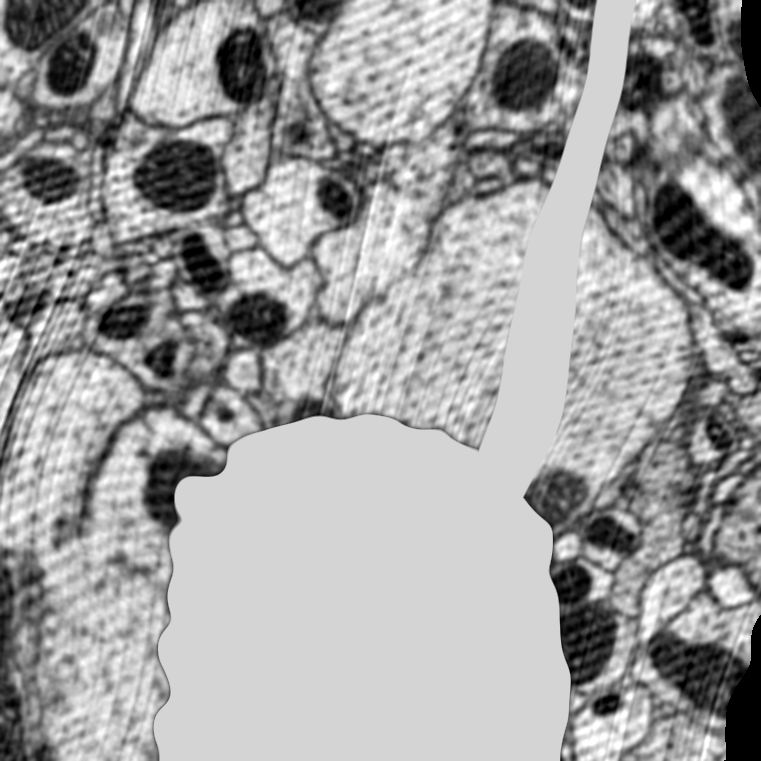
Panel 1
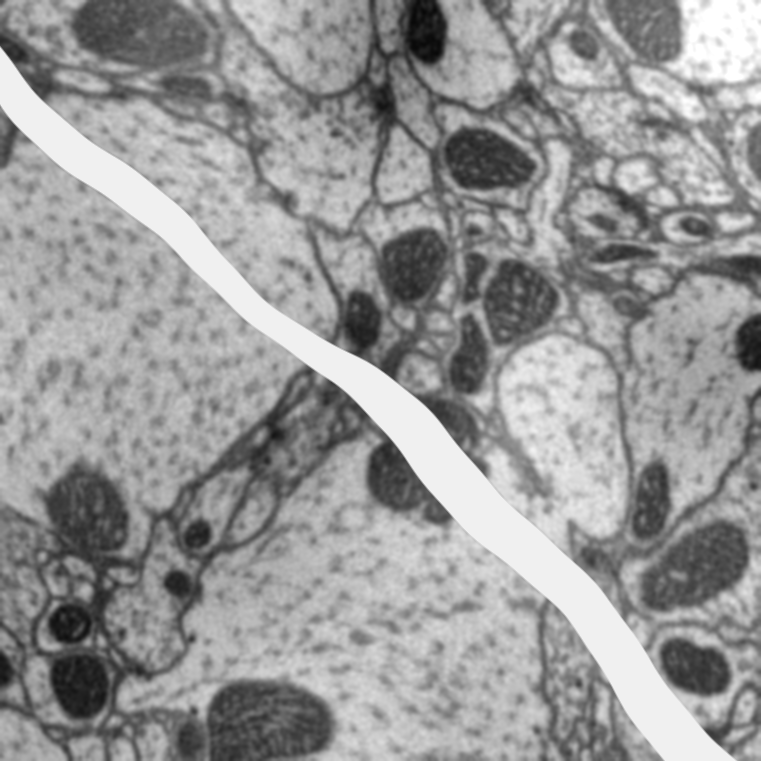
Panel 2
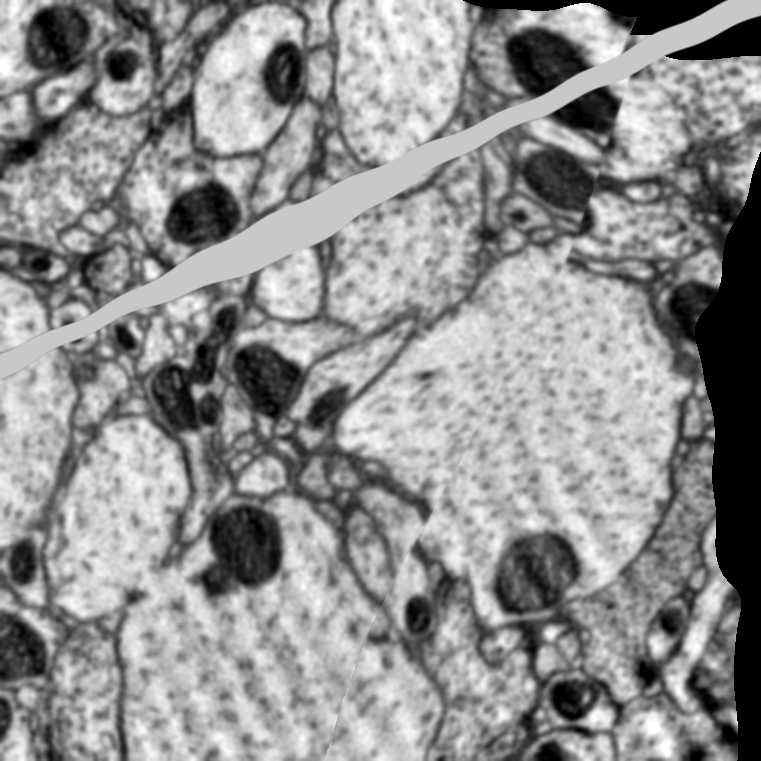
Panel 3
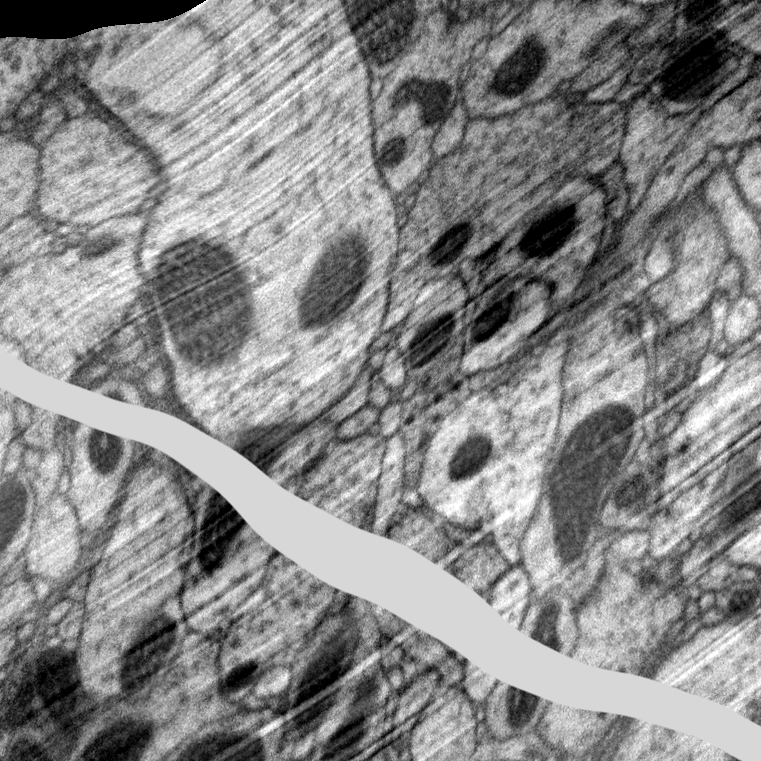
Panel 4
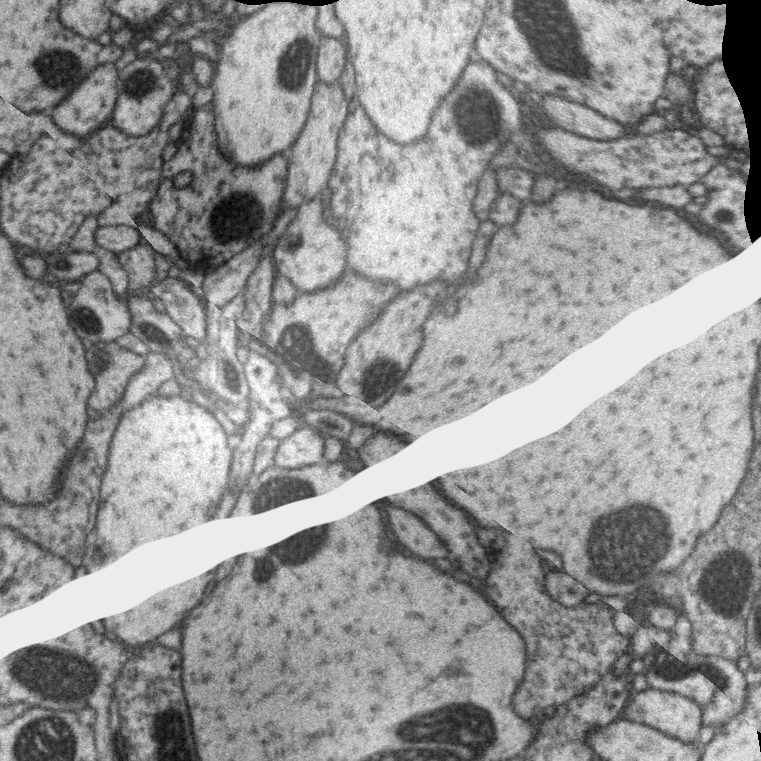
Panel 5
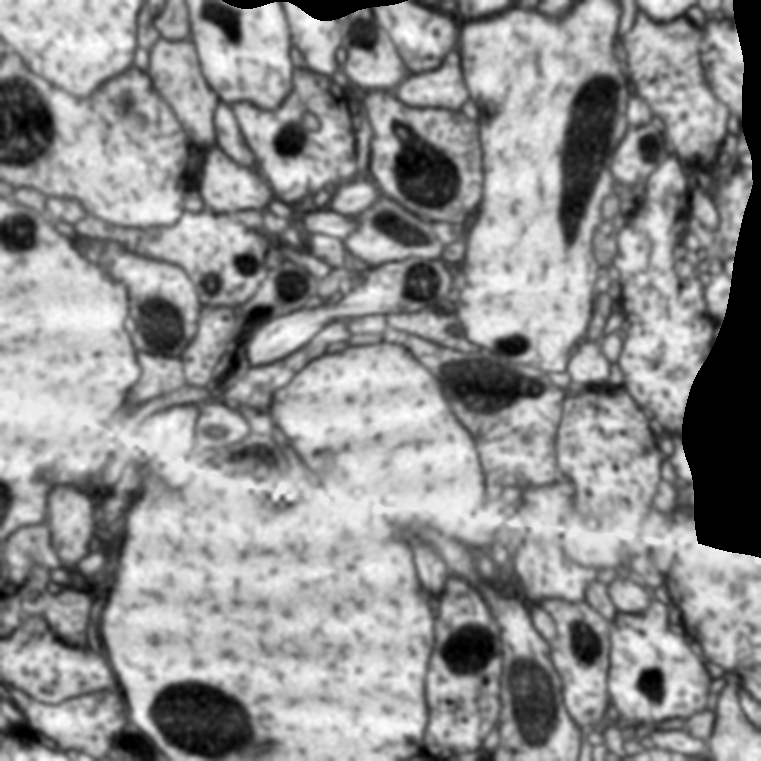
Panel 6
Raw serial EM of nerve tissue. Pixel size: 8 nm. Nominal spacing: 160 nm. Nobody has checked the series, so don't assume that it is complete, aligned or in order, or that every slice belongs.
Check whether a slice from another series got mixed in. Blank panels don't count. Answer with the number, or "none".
4

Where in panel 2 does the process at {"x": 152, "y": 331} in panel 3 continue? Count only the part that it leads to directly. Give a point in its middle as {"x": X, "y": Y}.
{"x": 551, "y": 239}

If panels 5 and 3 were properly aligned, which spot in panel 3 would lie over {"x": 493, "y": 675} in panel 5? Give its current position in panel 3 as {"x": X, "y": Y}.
{"x": 423, "y": 734}

